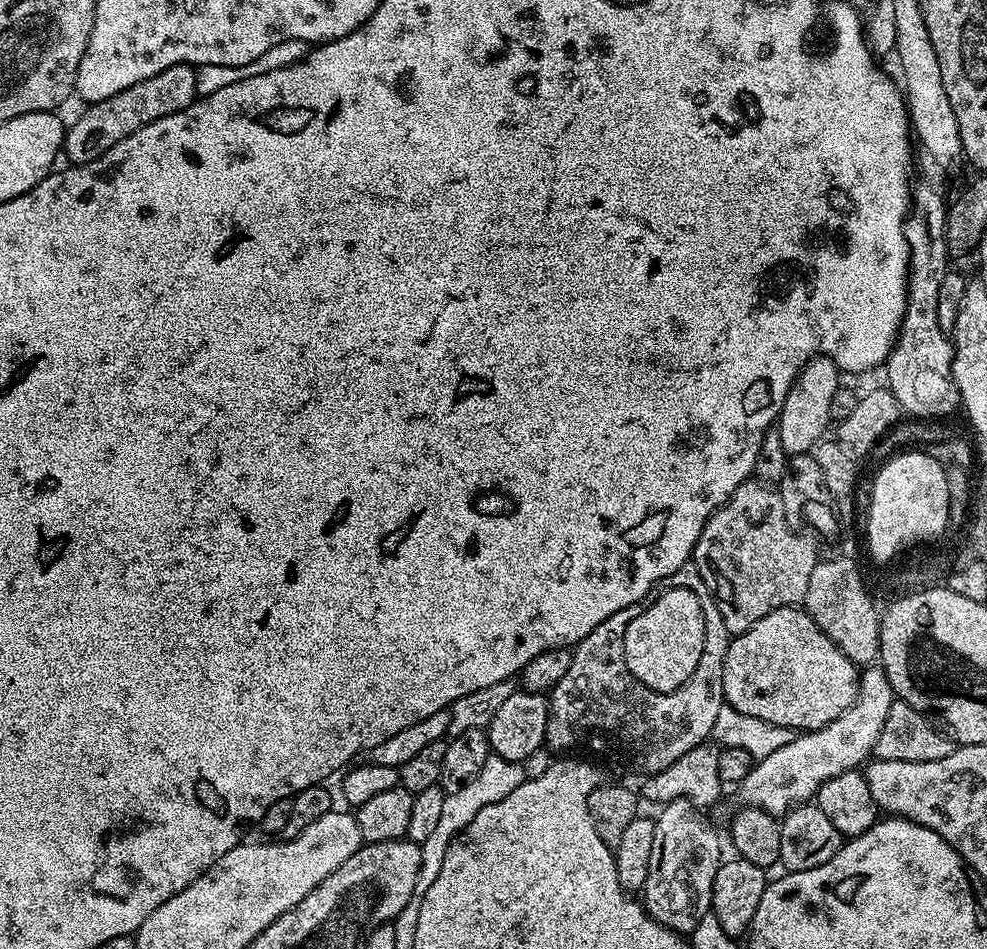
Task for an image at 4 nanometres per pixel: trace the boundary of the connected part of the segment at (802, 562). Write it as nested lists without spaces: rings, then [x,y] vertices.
[[[755,478],[738,486],[731,498],[704,523],[692,560],[728,634],[750,630],[754,622],[779,608],[803,605],[818,555],[812,545],[813,537],[799,536],[795,530],[784,512],[779,491]]]

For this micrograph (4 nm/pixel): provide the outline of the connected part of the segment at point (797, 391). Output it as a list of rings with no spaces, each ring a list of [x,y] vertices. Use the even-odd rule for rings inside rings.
[[[817,358],[804,367],[792,383],[778,421],[782,446],[789,457],[811,453],[825,439],[824,431],[827,430],[828,424],[830,428],[830,402],[834,398],[834,390],[842,387],[840,379],[842,373],[831,360]]]

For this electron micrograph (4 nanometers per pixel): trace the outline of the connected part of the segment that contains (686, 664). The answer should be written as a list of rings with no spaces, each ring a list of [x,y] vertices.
[[[668,588],[645,612],[637,611],[630,626],[626,626],[626,666],[640,683],[660,694],[675,693],[687,684],[690,674],[705,659],[704,639],[708,636],[708,624],[704,621],[704,608],[700,600],[688,588]]]

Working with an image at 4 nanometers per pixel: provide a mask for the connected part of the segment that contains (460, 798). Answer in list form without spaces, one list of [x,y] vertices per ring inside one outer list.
[[[489,754],[486,762],[482,762],[482,770],[478,770],[478,774],[473,780],[466,782],[466,786],[462,786],[457,792],[449,792],[445,795],[442,814],[438,817],[438,827],[421,845],[421,868],[417,878],[417,893],[423,894],[427,888],[434,886],[436,880],[441,879],[442,871],[446,866],[444,859],[446,850],[451,846],[452,839],[463,828],[470,826],[470,822],[474,822],[474,814],[478,814],[478,810],[482,810],[494,802],[502,802],[502,798],[506,798],[506,794],[510,794],[510,790],[522,786],[522,782],[526,779],[524,768],[523,763]]]

